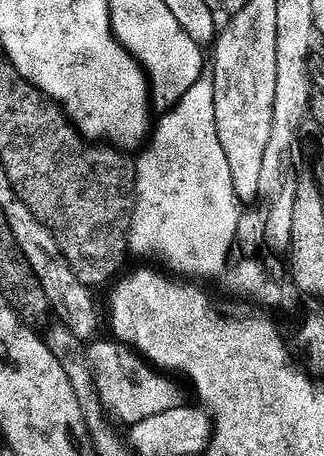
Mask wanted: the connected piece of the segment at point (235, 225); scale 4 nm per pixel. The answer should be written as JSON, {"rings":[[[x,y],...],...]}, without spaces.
{"rings":[[[211,71],[204,72],[184,97],[158,118],[135,165],[135,208],[129,230],[130,246],[134,250],[157,253],[181,275],[222,274],[229,265],[227,256],[231,253],[231,240],[239,229],[241,202],[235,193],[233,171],[229,163],[225,163],[227,156],[219,151],[221,139],[214,115],[213,93],[214,75]]]}

